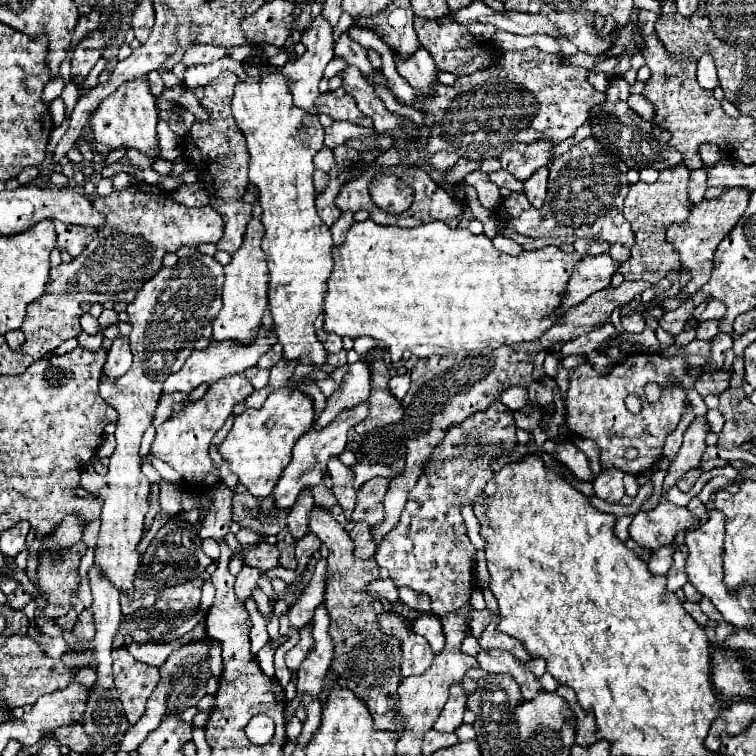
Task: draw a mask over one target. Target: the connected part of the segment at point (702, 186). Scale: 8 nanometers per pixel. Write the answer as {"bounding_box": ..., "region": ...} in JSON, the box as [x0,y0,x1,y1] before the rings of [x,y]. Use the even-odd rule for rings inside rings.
{"bounding_box":[688,168,706,204],"region":[[[702,168],[690,172],[690,182],[688,182],[688,202],[698,204],[704,198],[706,192],[706,172]]]}

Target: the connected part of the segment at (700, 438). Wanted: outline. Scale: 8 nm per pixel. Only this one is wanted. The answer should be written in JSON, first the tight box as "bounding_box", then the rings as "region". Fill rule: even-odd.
{"bounding_box":[664,416,710,490],"region":[[[696,416],[692,420],[692,424],[686,428],[684,432],[684,444],[680,448],[680,452],[676,454],[676,458],[672,460],[672,466],[664,478],[664,490],[668,490],[670,486],[676,484],[676,480],[680,480],[688,470],[696,468],[702,452],[706,450],[706,434],[710,432],[710,424],[706,420],[706,416]]]}

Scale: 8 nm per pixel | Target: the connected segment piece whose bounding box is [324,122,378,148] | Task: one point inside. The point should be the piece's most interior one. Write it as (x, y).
(339, 132)

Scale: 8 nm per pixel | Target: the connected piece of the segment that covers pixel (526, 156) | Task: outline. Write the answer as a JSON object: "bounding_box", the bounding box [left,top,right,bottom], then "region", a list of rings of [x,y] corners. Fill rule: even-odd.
{"bounding_box":[500,140,554,180],"region":[[[538,140],[534,144],[510,146],[502,156],[500,164],[516,180],[528,180],[538,168],[548,166],[554,156],[554,144],[550,140]]]}

